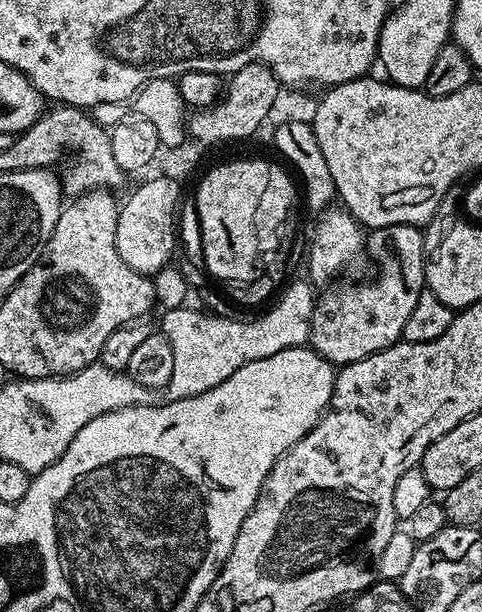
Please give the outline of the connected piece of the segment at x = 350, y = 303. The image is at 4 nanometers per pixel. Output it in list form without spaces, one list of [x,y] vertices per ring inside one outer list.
[[[401,223],[373,228],[366,236],[369,262],[378,270],[371,283],[346,281],[331,286],[317,296],[310,326],[309,346],[329,363],[355,363],[372,353],[380,353],[399,342],[404,325],[416,305],[416,297],[426,281],[424,235],[415,224]]]

